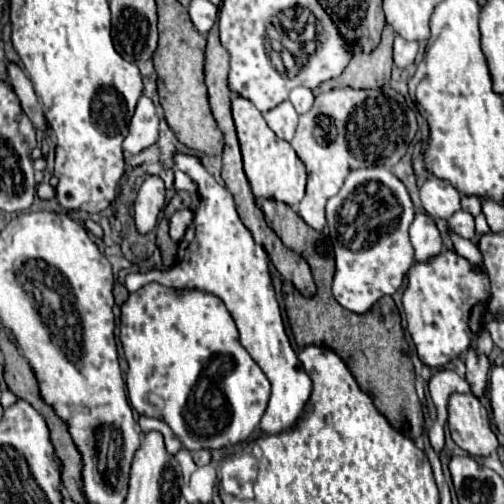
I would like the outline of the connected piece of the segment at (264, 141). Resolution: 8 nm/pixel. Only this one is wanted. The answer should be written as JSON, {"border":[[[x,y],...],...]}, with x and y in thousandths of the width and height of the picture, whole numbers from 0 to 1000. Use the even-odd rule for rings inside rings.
{"border":[[[462,194],[458,218],[462,218],[470,270],[474,270],[478,306],[482,306],[486,345],[494,353],[506,393],[554,397],[554,401],[573,405],[577,413],[589,413],[605,385],[609,341],[601,321],[577,294],[577,286],[546,270],[546,262],[530,250],[522,226],[494,198]]]}

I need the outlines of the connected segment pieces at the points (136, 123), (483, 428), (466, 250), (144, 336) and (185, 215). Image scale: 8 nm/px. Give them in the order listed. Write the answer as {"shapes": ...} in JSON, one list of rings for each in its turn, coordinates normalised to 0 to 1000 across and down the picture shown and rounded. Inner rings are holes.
{"shapes":[[[[280,190],[268,214],[268,226],[256,242],[256,266],[244,282],[252,302],[276,306],[280,298],[304,290],[315,274],[315,234],[304,202],[292,190]]],[[[895,782],[887,821],[899,877],[935,905],[970,905],[990,889],[966,813],[942,782]]],[[[895,464],[895,476],[903,484],[903,500],[915,504],[946,540],[958,540],[958,520],[954,520],[954,500],[946,496],[946,484],[938,484],[935,476],[923,476],[907,464]]],[[[300,560],[256,583],[240,607],[236,655],[236,675],[256,722],[252,778],[260,806],[284,825],[331,837],[351,861],[359,889],[375,897],[450,889],[490,873],[514,845],[538,766],[522,734],[478,687],[470,647],[438,591],[403,575],[351,575]]],[[[363,413],[363,417],[351,417],[339,437],[335,437],[335,448],[339,448],[339,476],[343,480],[355,480],[371,456],[371,448],[383,440],[383,421],[375,413]]]]}

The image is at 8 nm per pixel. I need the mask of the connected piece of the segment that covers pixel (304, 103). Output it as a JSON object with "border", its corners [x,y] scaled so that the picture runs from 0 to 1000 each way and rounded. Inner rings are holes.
{"border":[[[593,171],[593,175],[581,175],[581,179],[577,179],[573,198],[577,198],[577,206],[585,210],[585,218],[589,218],[593,226],[601,226],[601,222],[609,222],[609,218],[621,210],[621,183],[617,183],[613,175]]]}

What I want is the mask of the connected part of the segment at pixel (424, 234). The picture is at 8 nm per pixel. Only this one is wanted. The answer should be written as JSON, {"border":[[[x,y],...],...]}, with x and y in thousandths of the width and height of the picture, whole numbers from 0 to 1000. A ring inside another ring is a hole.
{"border":[[[823,425],[823,437],[812,456],[812,472],[815,472],[819,496],[823,496],[827,520],[847,520],[851,512],[863,512],[867,504],[875,504],[875,496],[879,496],[871,456],[867,456],[859,433],[847,425]]]}

